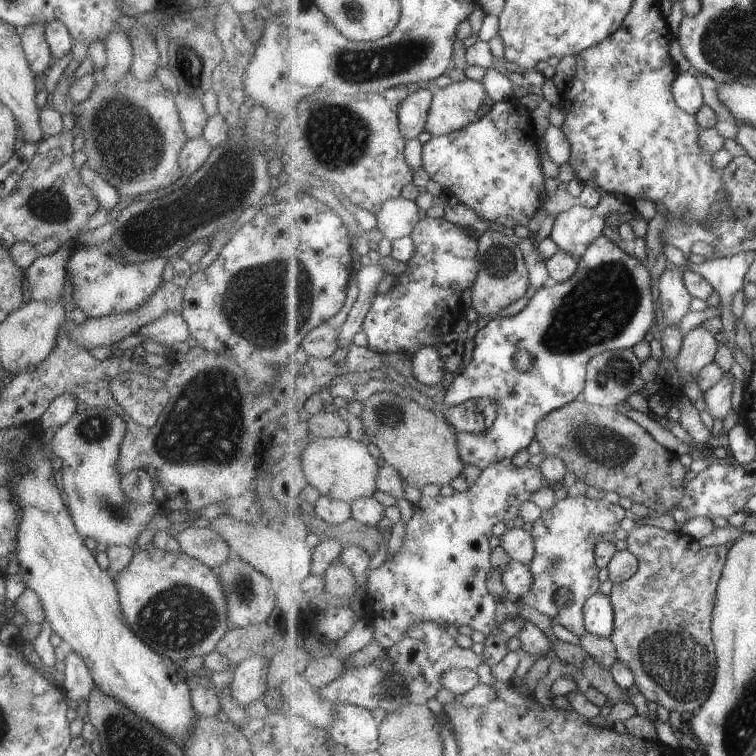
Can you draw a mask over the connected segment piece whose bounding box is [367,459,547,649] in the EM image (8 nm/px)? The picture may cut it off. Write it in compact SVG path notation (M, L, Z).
M504 459L486 469L480 480L467 491L456 492L451 497L438 495L437 497L422 496L416 499L416 511L406 526L406 536L400 552L393 560L386 561L380 568L367 573L369 578L369 594L372 617L376 624L375 638L386 649L396 646L410 632L420 620L437 622L444 627L470 626L474 630L482 631L489 637L498 628L498 598L490 592L488 576L492 570L493 552L492 536L494 526L504 520L516 520L521 515L523 504L532 500L532 494L546 486L545 474L540 466L528 465L517 467L513 459Z

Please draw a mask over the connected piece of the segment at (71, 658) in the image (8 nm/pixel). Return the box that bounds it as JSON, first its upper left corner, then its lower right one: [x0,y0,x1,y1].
[63,647,96,703]

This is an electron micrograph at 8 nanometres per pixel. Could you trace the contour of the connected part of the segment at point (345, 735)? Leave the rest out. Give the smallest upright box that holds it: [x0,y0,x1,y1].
[328,703,381,753]

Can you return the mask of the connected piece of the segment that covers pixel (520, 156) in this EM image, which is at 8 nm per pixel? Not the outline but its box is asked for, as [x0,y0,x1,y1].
[425,99,548,227]

